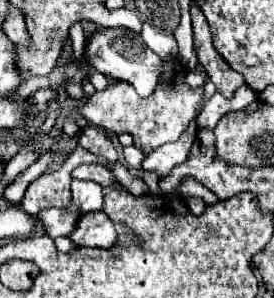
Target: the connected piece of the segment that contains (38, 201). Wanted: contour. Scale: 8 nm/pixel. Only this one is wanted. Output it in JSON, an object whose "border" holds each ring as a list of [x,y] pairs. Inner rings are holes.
{"border":[[[75,147],[75,151],[69,155],[69,159],[61,165],[61,169],[45,173],[37,177],[22,199],[21,207],[27,209],[27,213],[37,215],[41,209],[47,207],[65,207],[71,203],[71,171],[79,167],[81,163],[109,163],[101,155],[89,153],[83,147]]]}

